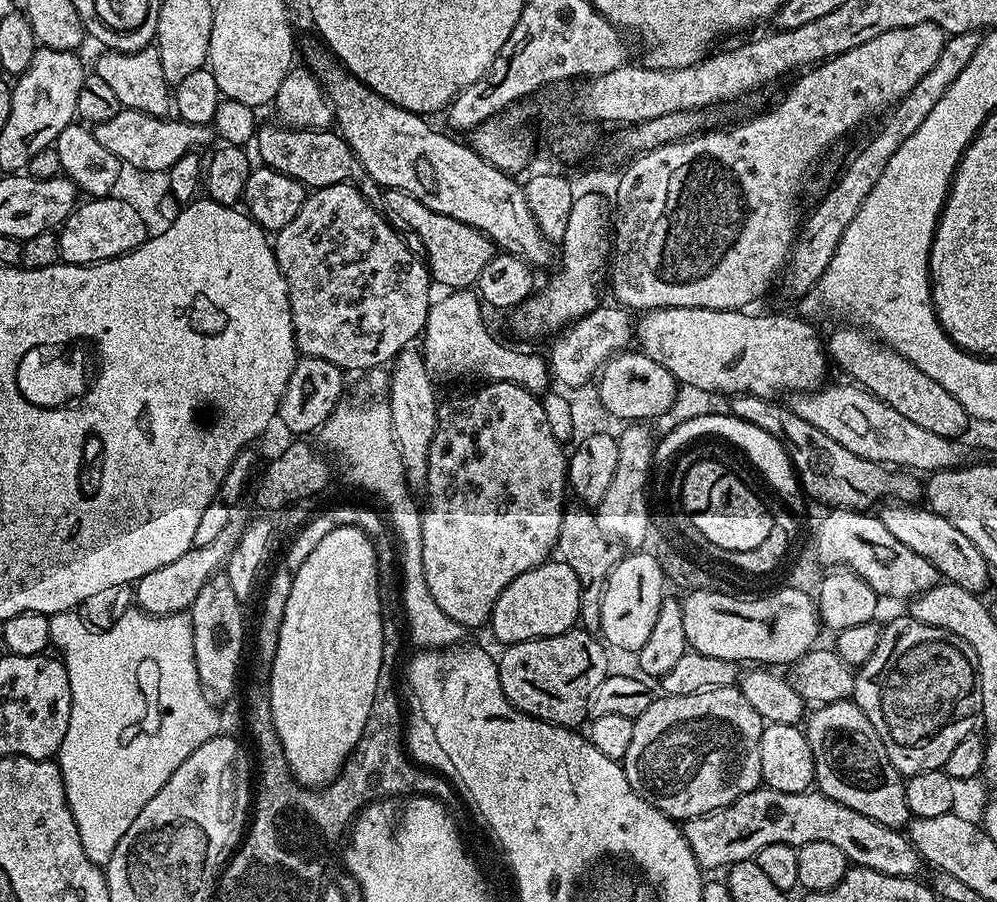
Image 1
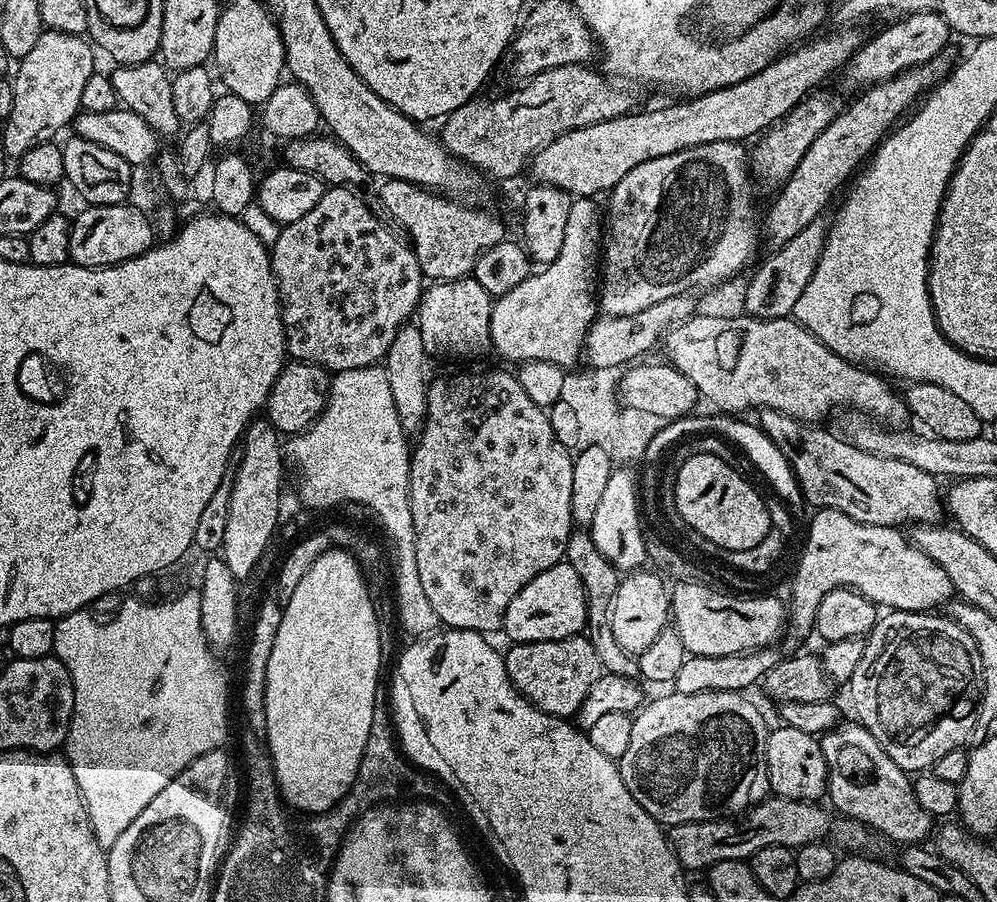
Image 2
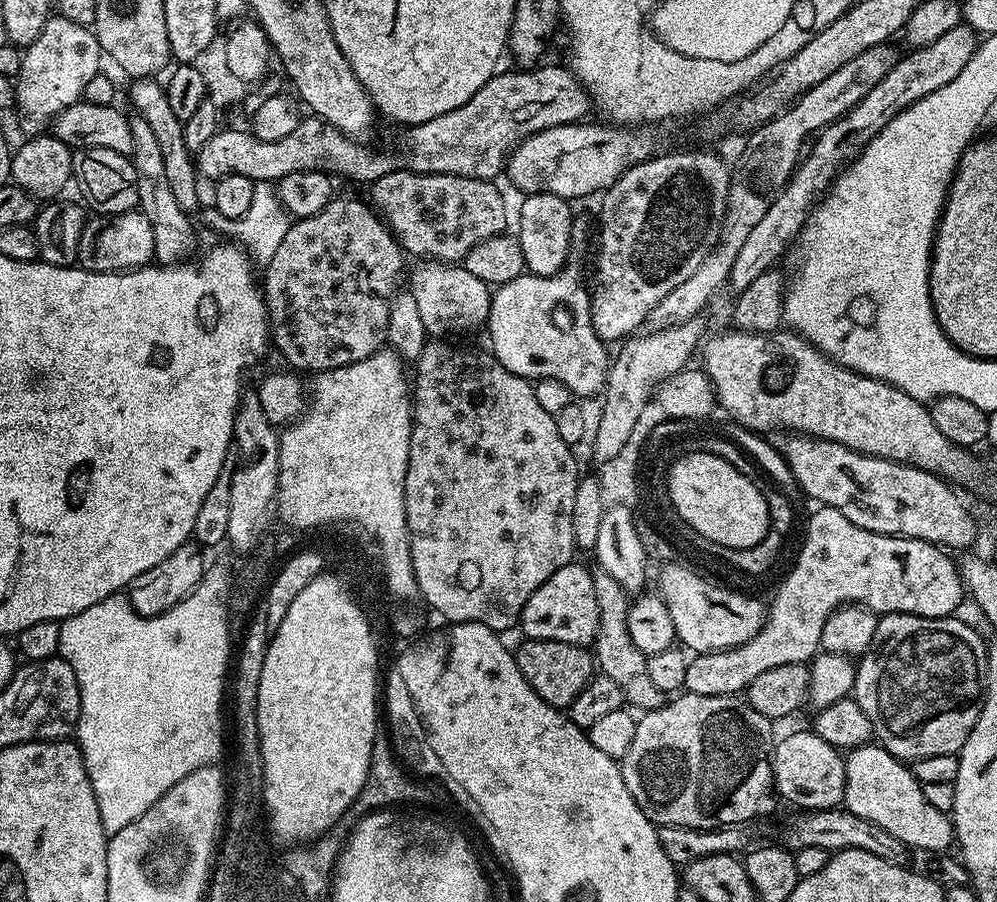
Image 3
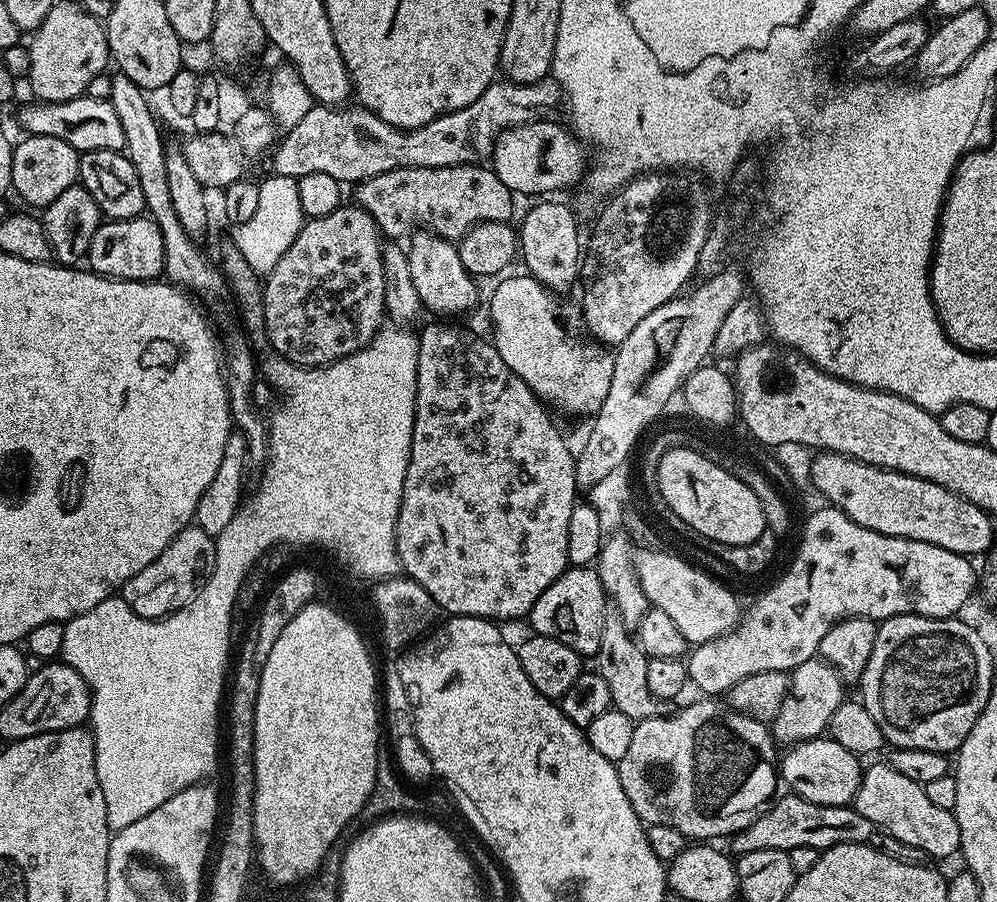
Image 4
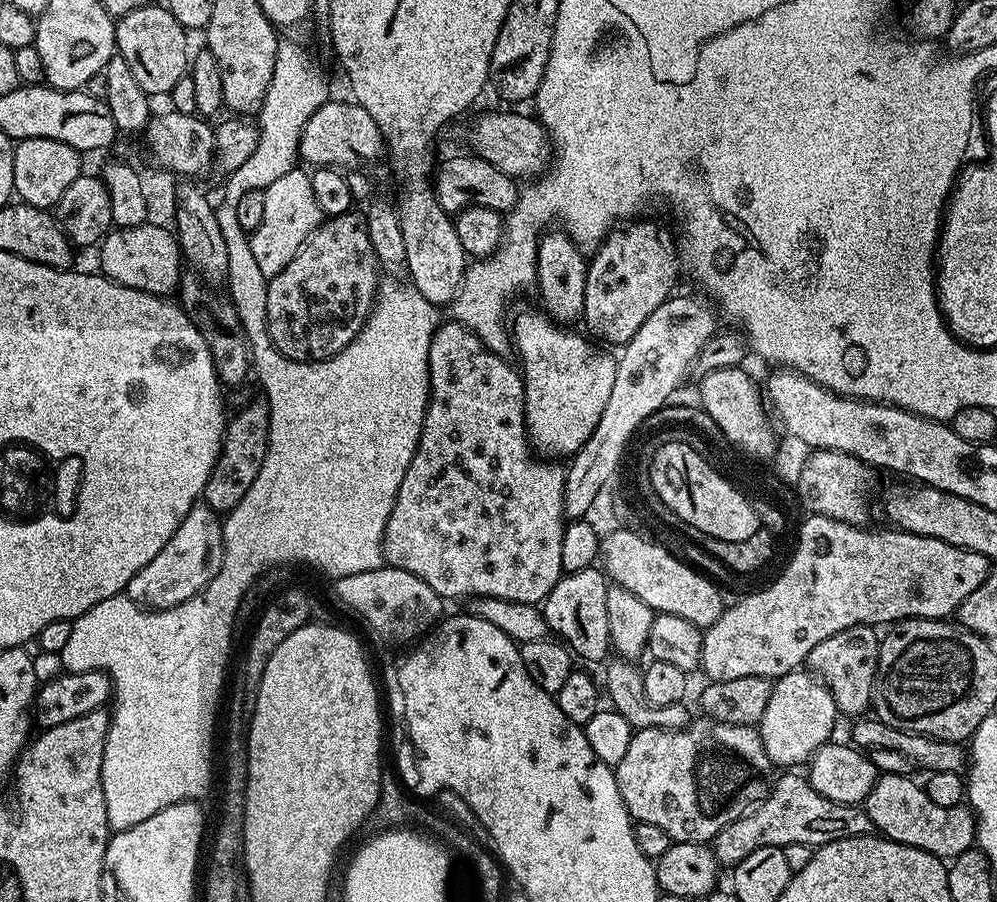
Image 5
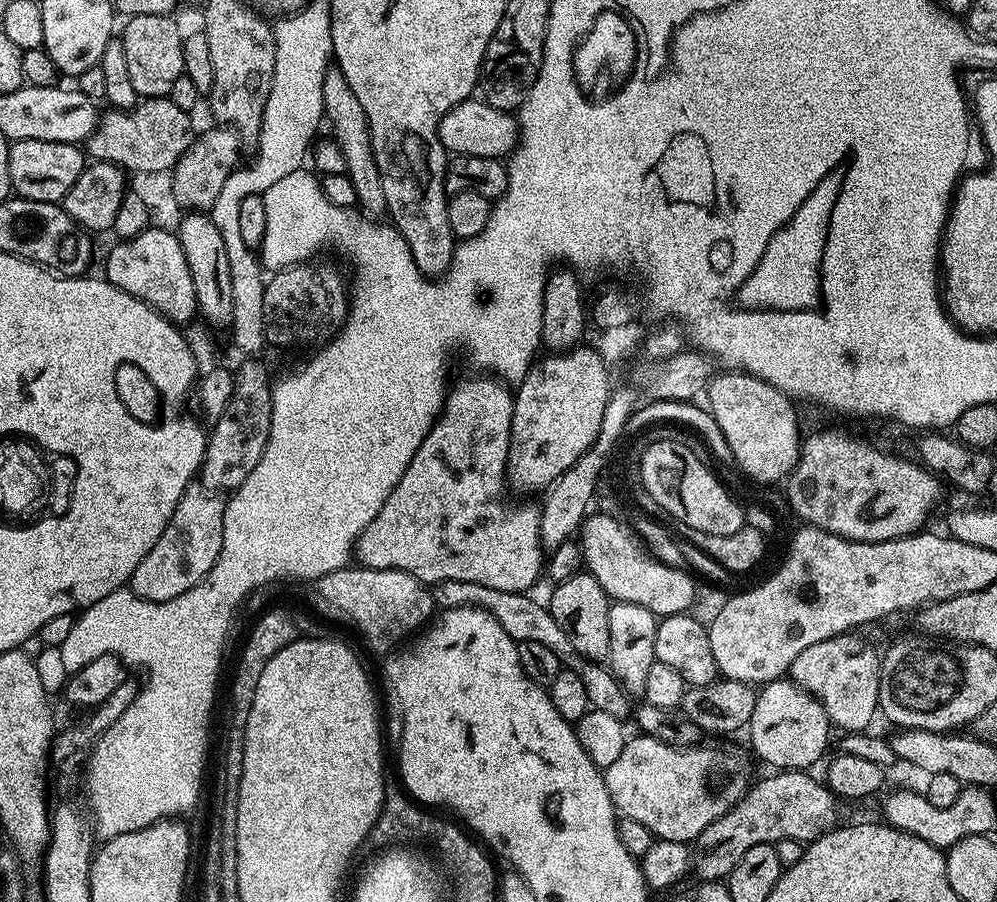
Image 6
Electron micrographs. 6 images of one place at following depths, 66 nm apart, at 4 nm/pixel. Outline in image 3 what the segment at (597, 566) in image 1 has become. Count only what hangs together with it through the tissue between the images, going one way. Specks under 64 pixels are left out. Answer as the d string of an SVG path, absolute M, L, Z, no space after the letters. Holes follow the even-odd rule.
M599 570L592 572L592 581L594 582L594 594L598 598L598 630L594 641L594 664L599 675L613 680L618 690L622 690L625 701L633 709L640 708L639 711L645 713L661 708L666 702L666 693L658 690L658 686L654 686L650 678L649 656L642 650L638 650L638 646L634 646L633 640L630 639L629 593L625 592L622 586L618 586L618 582L610 578L610 574Z

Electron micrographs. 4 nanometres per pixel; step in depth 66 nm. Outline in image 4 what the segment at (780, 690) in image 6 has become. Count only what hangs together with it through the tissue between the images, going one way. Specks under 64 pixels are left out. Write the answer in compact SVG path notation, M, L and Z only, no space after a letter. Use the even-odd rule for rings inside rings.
M813 658L802 662L802 666L792 669L788 697L778 710L775 720L771 721L770 731L773 737L784 746L823 737L827 733L830 718L834 718L834 710L838 710L838 706L846 699L844 691L844 681L825 660Z

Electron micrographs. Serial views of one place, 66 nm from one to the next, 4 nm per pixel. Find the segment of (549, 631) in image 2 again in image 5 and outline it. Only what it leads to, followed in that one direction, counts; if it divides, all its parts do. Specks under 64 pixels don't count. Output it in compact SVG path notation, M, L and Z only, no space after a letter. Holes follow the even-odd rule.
M593 566L561 575L554 590L550 590L548 597L542 601L542 611L549 629L579 659L580 656L584 660L600 660L599 662L609 659L610 626L606 620L606 594L609 587L605 573L599 567Z

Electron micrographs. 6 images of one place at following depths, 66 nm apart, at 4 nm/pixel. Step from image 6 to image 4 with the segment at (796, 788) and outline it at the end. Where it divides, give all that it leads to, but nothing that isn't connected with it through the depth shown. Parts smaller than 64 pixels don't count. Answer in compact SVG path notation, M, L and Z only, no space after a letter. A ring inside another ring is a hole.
M795 794L782 796L771 806L765 807L757 815L753 824L746 826L741 832L737 832L731 837L733 853L743 854L754 850L782 850L788 853L792 848L798 846L814 846L823 850L839 844L871 844L878 845L886 854L909 864L919 864L925 859L922 850L906 846L906 842L898 842L898 838L893 836L882 835L880 829L874 826L874 822L870 822L870 818L862 818L862 814L858 814L855 806L847 804L822 806L814 802L806 802L806 798Z

